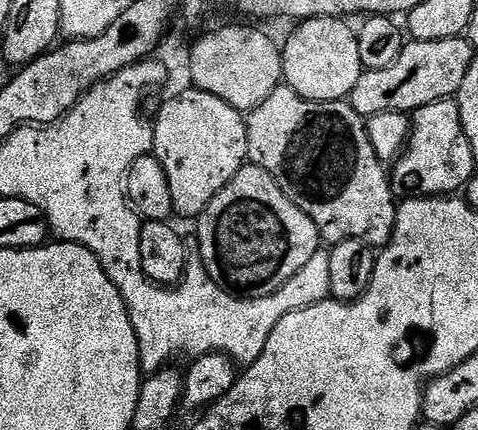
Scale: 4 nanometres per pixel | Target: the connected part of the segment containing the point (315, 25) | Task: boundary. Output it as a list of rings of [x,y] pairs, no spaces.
[[[317,16],[303,20],[282,50],[282,78],[285,87],[296,90],[309,100],[332,102],[346,100],[350,92],[360,82],[363,66],[360,62],[360,46],[355,29],[349,28],[345,19],[336,16]]]

